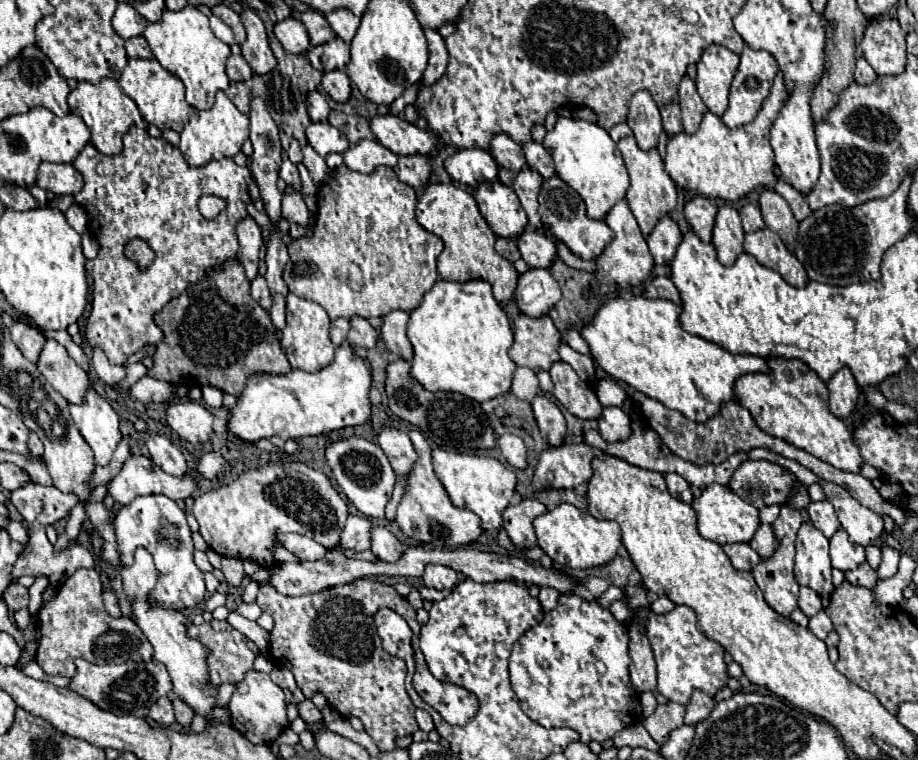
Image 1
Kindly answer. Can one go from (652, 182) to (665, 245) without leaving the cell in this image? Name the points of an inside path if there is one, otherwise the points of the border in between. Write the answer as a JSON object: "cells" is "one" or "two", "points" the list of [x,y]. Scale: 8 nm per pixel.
{"cells":"two","points":[[646,237],[651,233],[651,230],[655,227],[655,224],[657,224],[657,222],[663,216],[673,214]]}

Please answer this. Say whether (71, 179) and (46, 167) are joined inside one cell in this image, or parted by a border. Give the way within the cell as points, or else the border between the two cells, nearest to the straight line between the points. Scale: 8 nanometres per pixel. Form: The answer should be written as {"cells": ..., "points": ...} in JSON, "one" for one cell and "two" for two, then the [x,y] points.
{"cells":"one","points":[[59,172]]}

